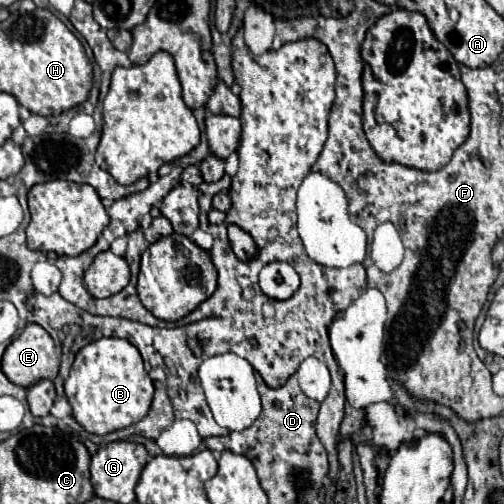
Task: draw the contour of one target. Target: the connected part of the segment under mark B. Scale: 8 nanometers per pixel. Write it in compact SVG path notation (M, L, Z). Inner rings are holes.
M100 338L76 354L64 390L72 406L72 416L84 430L92 434L110 434L140 422L148 414L154 382L144 370L140 352L128 340Z

